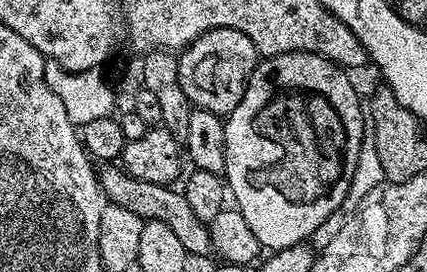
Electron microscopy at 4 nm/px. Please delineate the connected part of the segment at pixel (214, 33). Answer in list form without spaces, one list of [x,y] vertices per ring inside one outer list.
[[[228,27],[210,29],[181,50],[178,57],[178,82],[180,87],[184,87],[184,95],[188,95],[191,106],[229,115],[234,112],[240,99],[244,99],[244,91],[259,60],[252,39],[248,39],[244,31]]]

